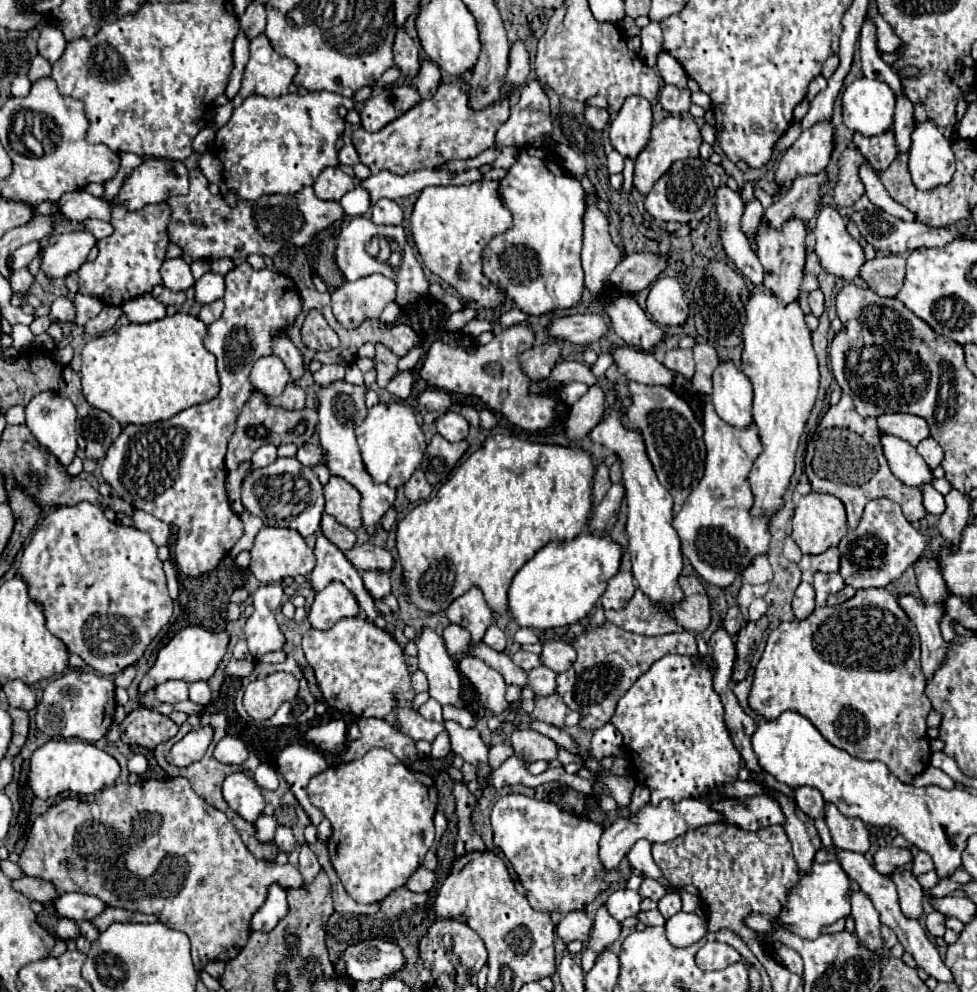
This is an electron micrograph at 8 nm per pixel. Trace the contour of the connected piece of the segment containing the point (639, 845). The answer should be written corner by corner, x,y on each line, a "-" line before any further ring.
645,839
637,841
635,847
629,851
627,859
629,859
629,863
631,863
635,869
639,869
645,877
657,879
663,887
673,887
673,885
661,875
661,869
653,863
653,859
651,859
651,843
649,843
649,841
645,841

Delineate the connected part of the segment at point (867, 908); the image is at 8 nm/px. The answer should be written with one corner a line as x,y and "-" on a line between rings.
863,891
851,893
851,917
855,919
855,933
859,941
877,953
881,953
883,941
881,941
881,919
877,915
877,909
873,907
871,899

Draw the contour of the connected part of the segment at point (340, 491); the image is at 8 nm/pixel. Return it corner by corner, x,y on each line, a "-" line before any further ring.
331,475
325,485
325,511
351,531
359,531
363,527
361,493
337,475

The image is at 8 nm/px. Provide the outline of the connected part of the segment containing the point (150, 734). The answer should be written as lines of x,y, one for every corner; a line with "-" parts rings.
147,709
131,711
121,723
123,735
121,741
129,745
143,745
147,749
155,749
159,743
169,741
177,735
177,725
165,715
153,715

